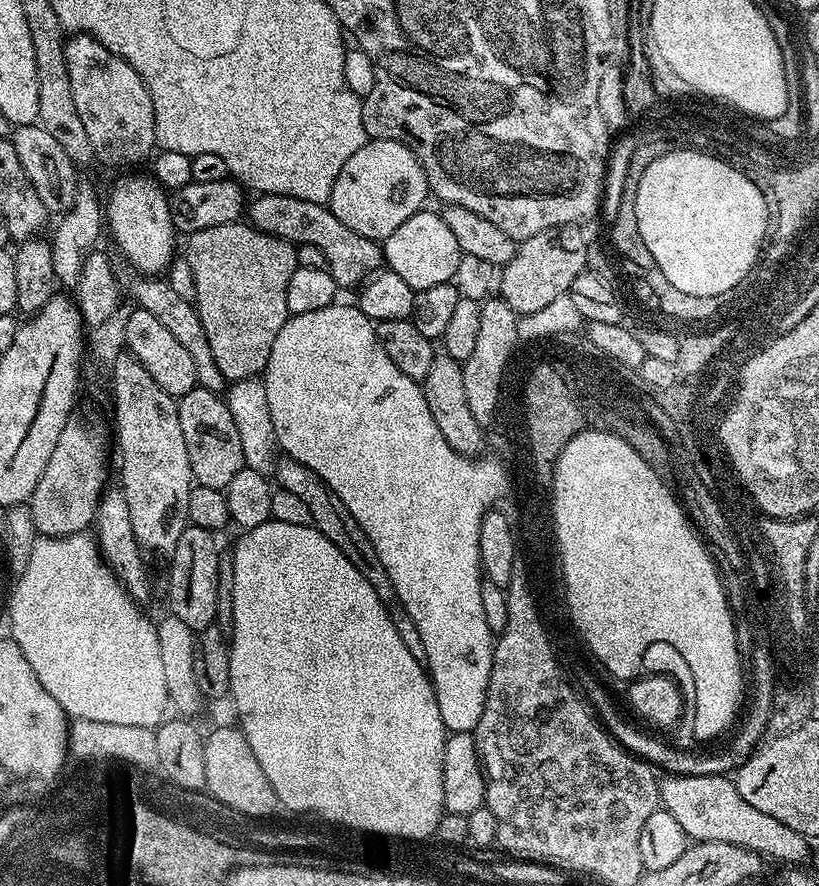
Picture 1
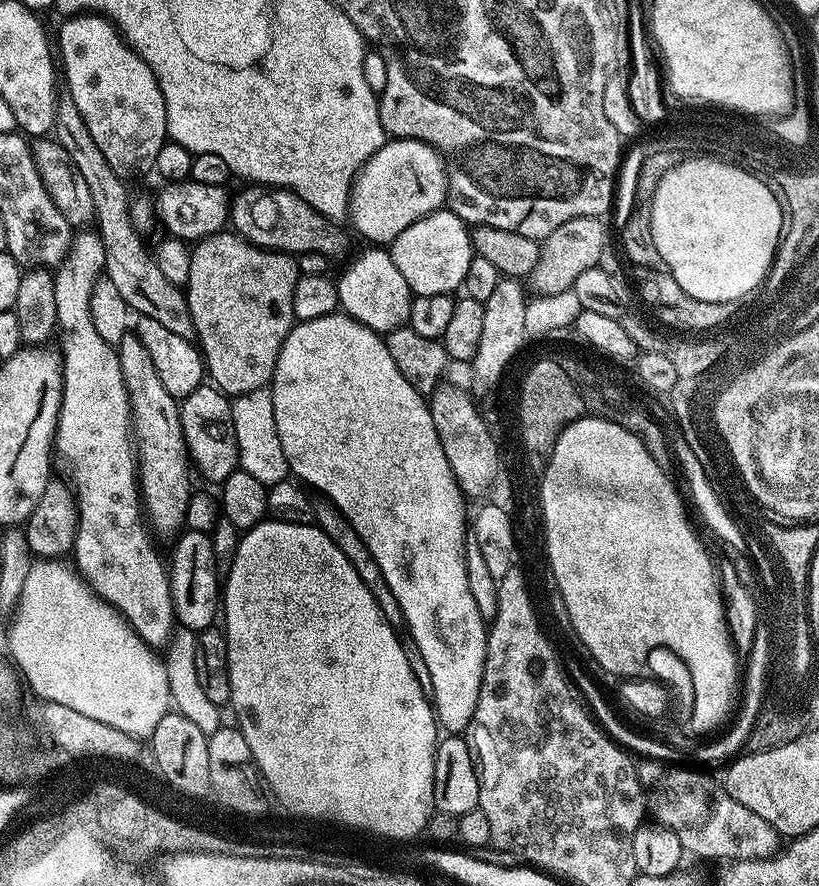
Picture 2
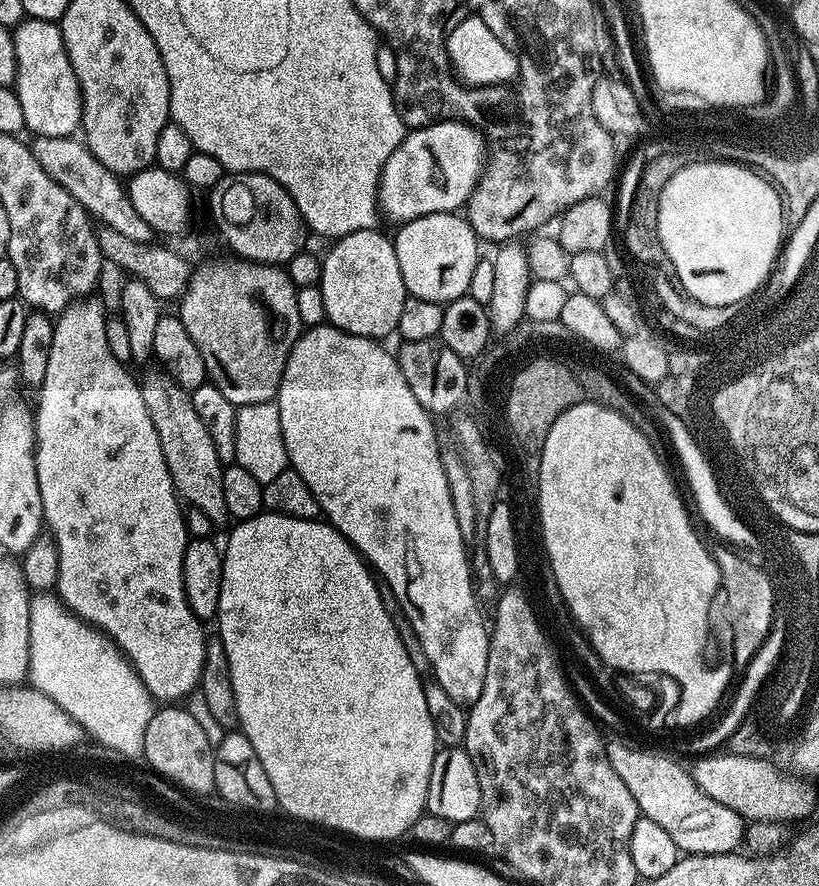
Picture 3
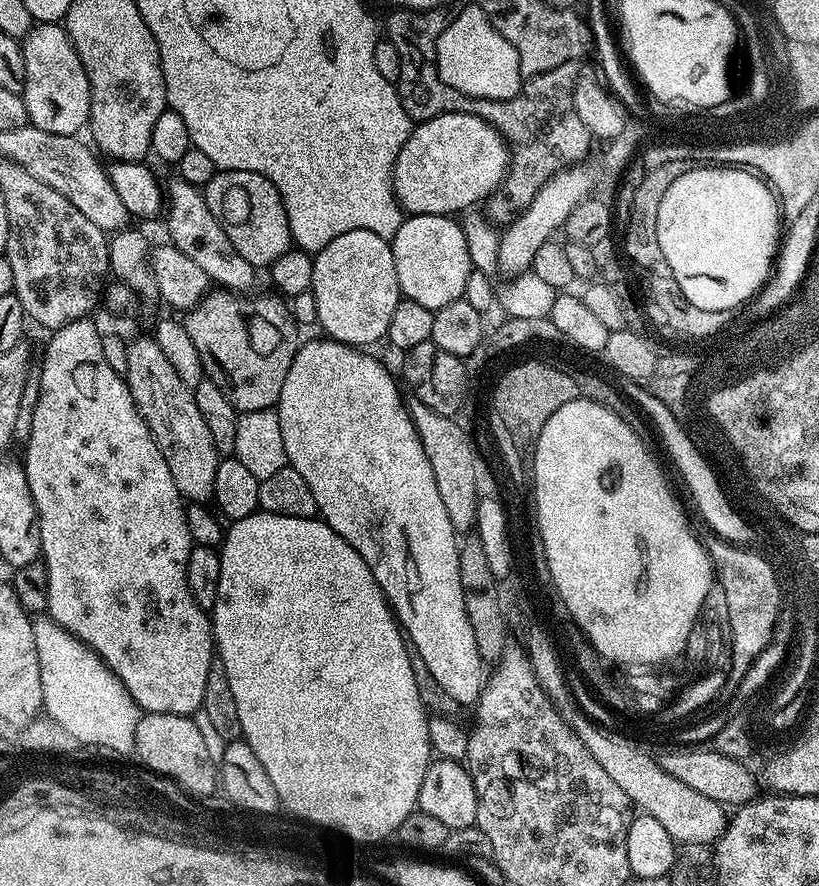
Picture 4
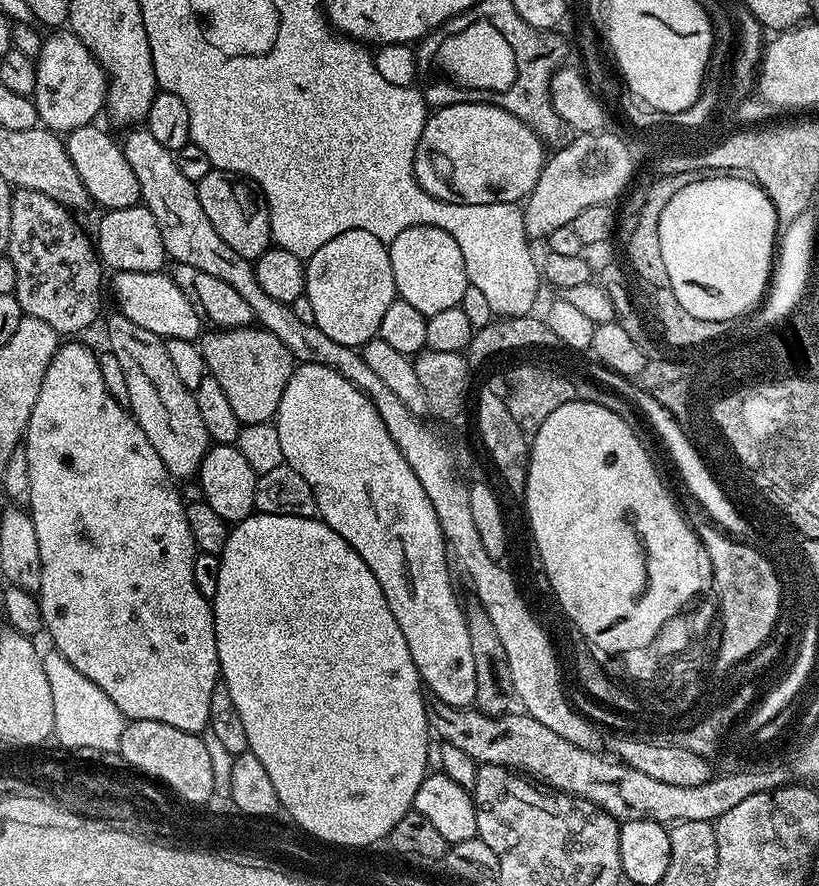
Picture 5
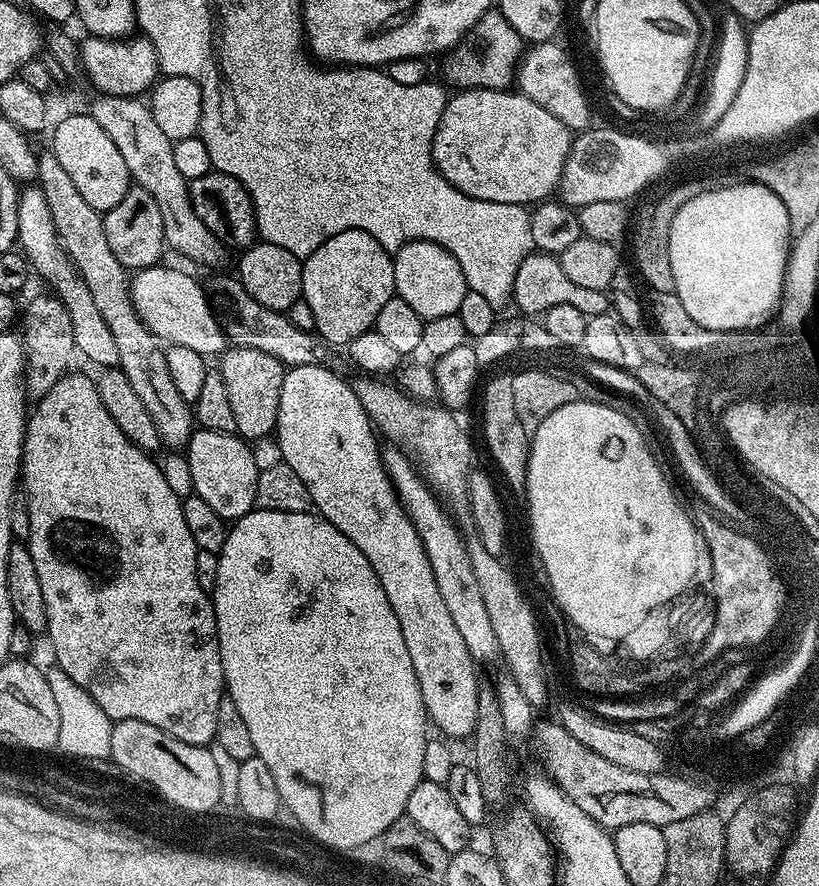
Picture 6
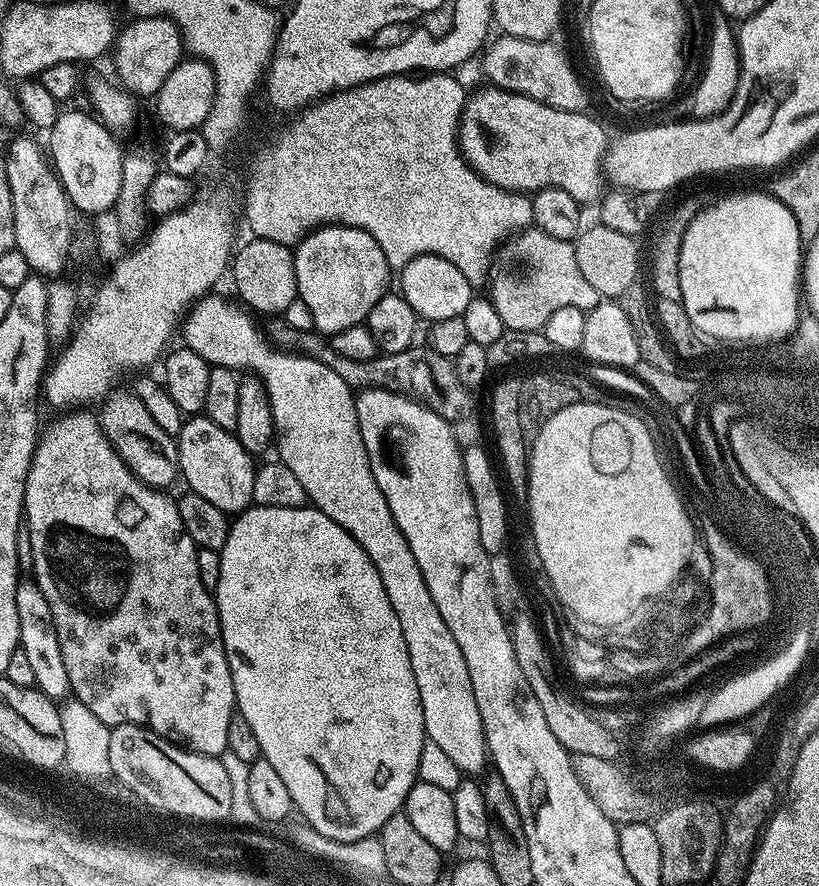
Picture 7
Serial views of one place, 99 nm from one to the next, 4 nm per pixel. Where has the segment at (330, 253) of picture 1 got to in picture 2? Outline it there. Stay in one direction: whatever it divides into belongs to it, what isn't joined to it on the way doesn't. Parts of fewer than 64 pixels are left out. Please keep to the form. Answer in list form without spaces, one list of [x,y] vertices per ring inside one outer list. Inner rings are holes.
[[[262,184],[244,186],[237,196],[230,200],[230,224],[236,235],[268,248],[272,252],[299,254],[301,252],[340,252],[344,248],[344,236],[336,232],[337,225],[329,222],[318,210],[314,210],[302,198],[285,188],[274,188]]]

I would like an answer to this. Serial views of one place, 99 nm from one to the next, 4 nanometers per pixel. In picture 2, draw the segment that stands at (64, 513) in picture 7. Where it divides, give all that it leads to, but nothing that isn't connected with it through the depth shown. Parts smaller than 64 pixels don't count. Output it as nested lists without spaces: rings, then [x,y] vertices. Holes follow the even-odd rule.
[[[84,230],[73,235],[72,249],[54,274],[54,302],[58,306],[56,326],[58,341],[60,340],[58,351],[62,357],[64,375],[54,452],[59,463],[60,460],[64,463],[64,472],[68,475],[66,480],[76,500],[78,526],[74,549],[75,571],[100,599],[127,620],[128,625],[149,648],[160,650],[172,640],[178,624],[172,601],[172,577],[165,553],[163,556],[156,549],[153,529],[146,519],[146,508],[142,503],[142,481],[138,475],[138,448],[134,443],[132,406],[128,401],[126,382],[122,378],[122,366],[118,362],[115,347],[99,336],[94,318],[90,318],[90,296],[94,294],[94,286],[104,276],[105,262],[106,254],[99,235],[95,231]]]

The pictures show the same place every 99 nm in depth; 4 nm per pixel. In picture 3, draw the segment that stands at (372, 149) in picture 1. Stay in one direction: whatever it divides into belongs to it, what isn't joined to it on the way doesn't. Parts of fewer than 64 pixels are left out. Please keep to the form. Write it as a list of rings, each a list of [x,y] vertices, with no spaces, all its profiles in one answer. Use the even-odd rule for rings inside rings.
[[[438,120],[424,128],[413,128],[405,135],[402,143],[386,158],[386,164],[380,171],[378,187],[378,208],[397,225],[406,224],[409,220],[417,220],[439,212],[456,212],[463,209],[468,201],[476,178],[482,167],[482,136],[475,127],[459,120]]]

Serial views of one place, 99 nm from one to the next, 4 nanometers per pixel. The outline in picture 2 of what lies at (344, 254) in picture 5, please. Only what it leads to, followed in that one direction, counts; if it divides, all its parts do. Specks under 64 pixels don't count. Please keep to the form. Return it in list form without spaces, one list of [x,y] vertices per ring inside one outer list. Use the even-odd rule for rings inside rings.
[[[368,246],[365,249],[345,266],[344,273],[336,280],[338,304],[345,316],[352,316],[370,330],[387,334],[407,325],[414,293],[406,278],[402,278],[398,266],[394,266],[391,251],[380,246]]]

